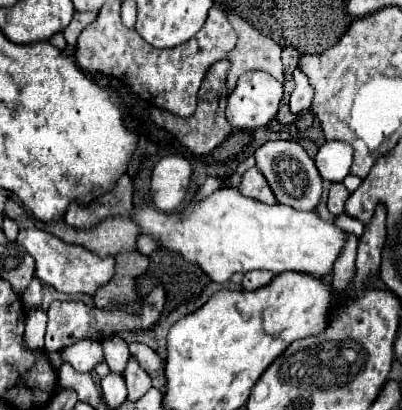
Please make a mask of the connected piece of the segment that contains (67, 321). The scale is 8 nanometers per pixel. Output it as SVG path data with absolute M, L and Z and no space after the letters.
M157 287L153 293L149 293L149 297L143 299L143 313L141 317L119 311L119 309L99 309L99 307L89 307L83 301L53 301L47 309L49 315L49 323L47 323L47 335L45 335L45 349L47 351L61 351L63 347L69 347L77 341L83 339L95 339L101 341L103 337L115 335L119 331L145 331L151 329L163 311L165 305L165 291L161 287Z

